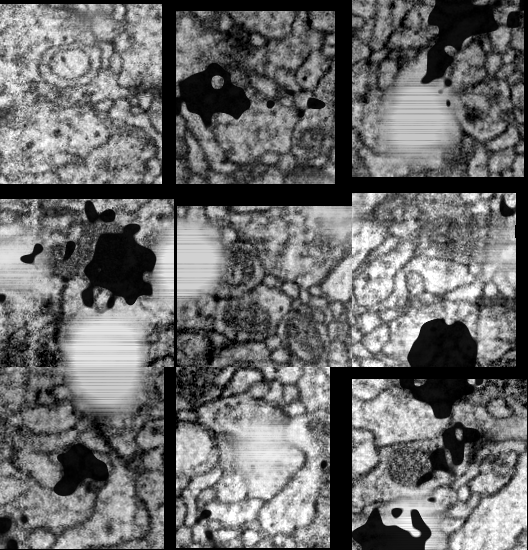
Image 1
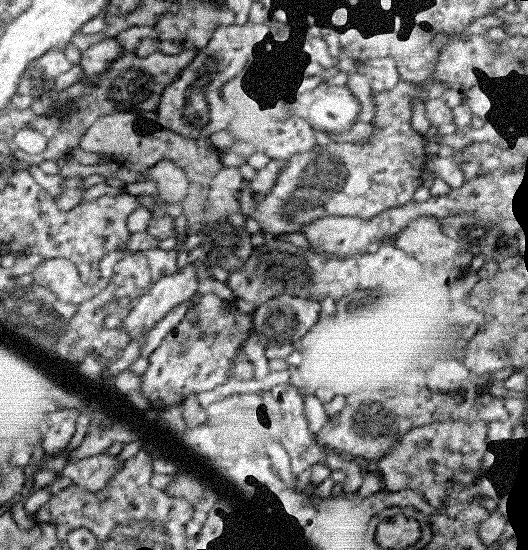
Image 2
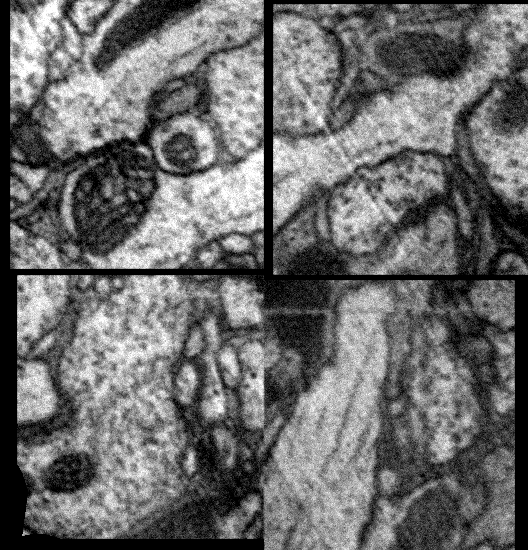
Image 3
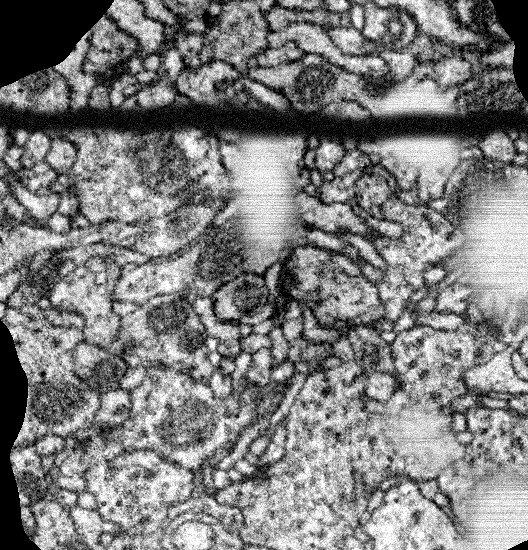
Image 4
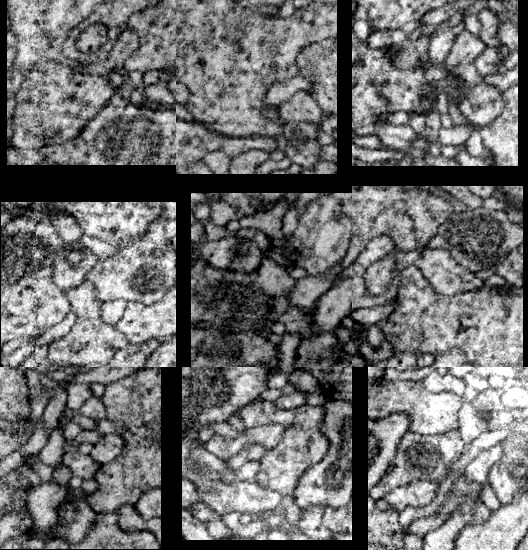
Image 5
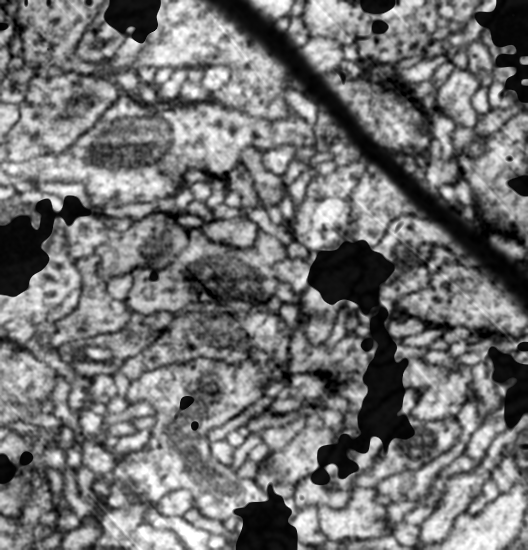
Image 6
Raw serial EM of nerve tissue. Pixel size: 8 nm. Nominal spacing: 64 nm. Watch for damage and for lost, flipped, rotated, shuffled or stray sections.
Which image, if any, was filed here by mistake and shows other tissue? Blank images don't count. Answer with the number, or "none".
3

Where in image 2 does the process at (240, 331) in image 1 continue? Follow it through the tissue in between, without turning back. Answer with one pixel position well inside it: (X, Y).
(274, 267)

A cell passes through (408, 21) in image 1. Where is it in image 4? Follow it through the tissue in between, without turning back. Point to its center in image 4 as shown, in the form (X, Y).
(523, 404)

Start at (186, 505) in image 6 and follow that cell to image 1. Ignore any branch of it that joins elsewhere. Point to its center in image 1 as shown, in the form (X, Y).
(152, 487)

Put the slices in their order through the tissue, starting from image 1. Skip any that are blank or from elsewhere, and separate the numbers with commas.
1, 2, 4, 5, 6

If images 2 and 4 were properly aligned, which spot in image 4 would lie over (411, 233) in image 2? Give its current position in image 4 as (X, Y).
(101, 259)

